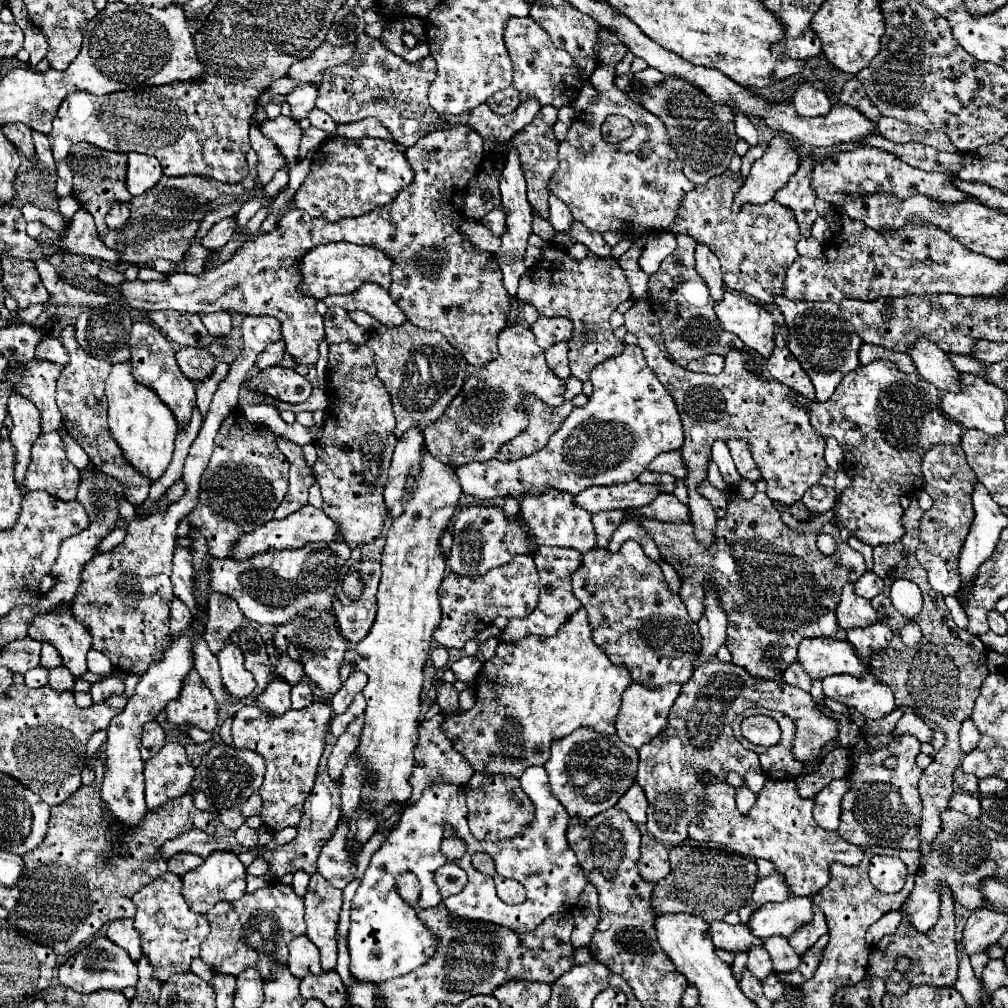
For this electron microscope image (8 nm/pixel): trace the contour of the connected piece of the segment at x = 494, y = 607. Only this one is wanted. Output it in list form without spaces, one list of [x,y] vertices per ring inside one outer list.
[[[520,554],[512,562],[492,568],[482,576],[462,576],[448,572],[440,584],[442,622],[434,632],[434,640],[444,648],[462,648],[480,630],[490,626],[494,618],[524,618],[538,602],[538,572],[530,554]]]

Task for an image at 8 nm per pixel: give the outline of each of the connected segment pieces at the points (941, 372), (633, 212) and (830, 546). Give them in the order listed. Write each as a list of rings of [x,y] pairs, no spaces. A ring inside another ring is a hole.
[[[920,338],[916,346],[910,346],[908,352],[916,364],[918,374],[932,382],[940,392],[958,392],[962,388],[960,372],[954,368],[950,356],[938,348],[934,342]]]
[[[598,66],[590,76],[600,98],[574,120],[566,140],[560,142],[560,164],[548,188],[568,204],[572,216],[588,230],[600,234],[614,230],[624,236],[670,232],[682,200],[694,184],[682,172],[676,150],[668,142],[666,126],[642,106],[628,102],[626,92],[614,86],[614,78],[612,66]],[[612,114],[622,114],[634,124],[634,134],[618,144],[604,142],[600,136],[602,122]]]
[[[820,534],[820,536],[818,536],[818,548],[820,548],[820,552],[824,552],[824,554],[834,554],[836,542],[834,542],[834,538],[832,538],[830,534]]]

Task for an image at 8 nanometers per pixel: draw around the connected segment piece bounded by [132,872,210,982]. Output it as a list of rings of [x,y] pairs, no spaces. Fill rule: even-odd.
[[[166,872],[166,900],[132,900],[136,906],[136,918],[134,928],[140,932],[142,938],[142,952],[150,958],[150,964],[156,966],[154,978],[164,982],[164,978],[170,978],[172,972],[184,972],[190,970],[192,958],[198,958],[200,944],[208,936],[208,922],[206,916],[194,914],[182,892],[180,892],[180,878],[176,874]]]

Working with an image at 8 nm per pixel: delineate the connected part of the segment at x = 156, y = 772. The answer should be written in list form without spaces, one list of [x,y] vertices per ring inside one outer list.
[[[166,742],[156,756],[146,760],[144,778],[148,810],[158,810],[166,800],[188,794],[194,766],[182,744]]]

